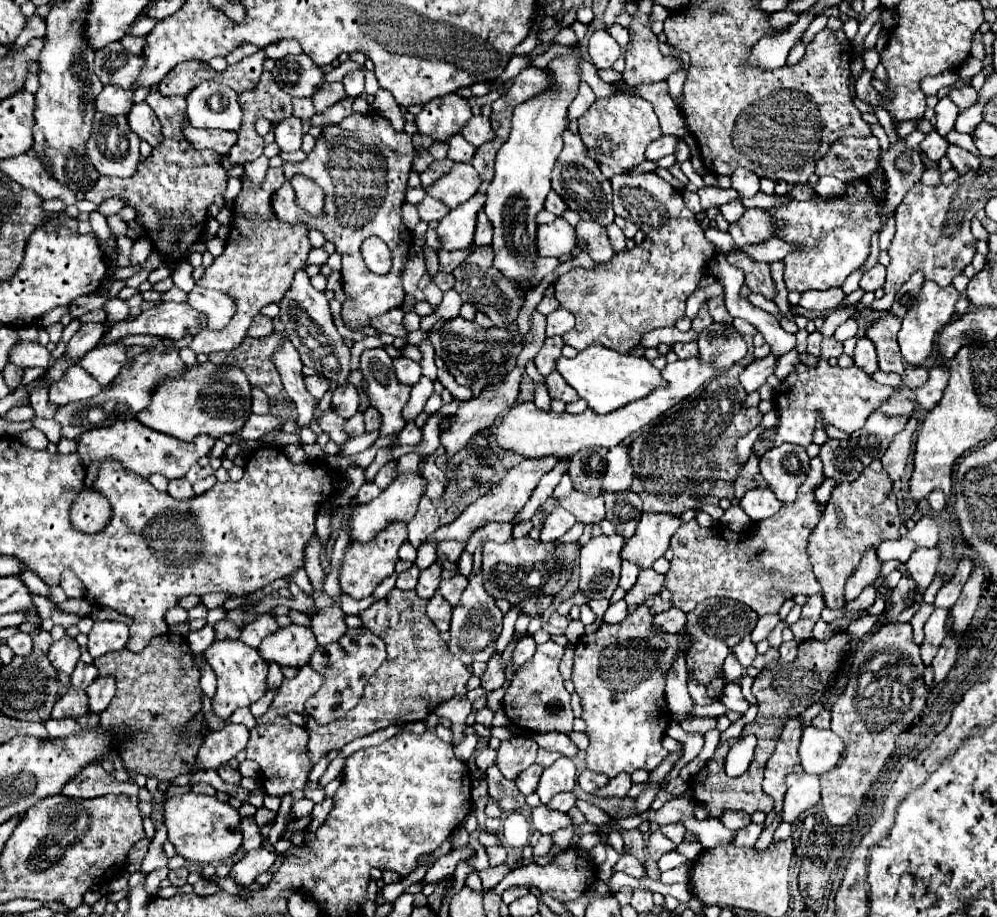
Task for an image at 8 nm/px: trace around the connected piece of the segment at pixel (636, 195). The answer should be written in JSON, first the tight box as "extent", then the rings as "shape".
{"extent":[555,173,715,353],"shape":[[[657,173],[615,175],[611,177],[611,185],[615,215],[633,221],[645,233],[645,241],[630,250],[615,253],[607,263],[599,263],[593,270],[571,269],[555,283],[555,297],[561,307],[575,315],[575,327],[563,335],[563,341],[577,351],[585,351],[591,343],[601,343],[603,347],[619,353],[629,353],[631,347],[639,345],[643,333],[657,327],[673,327],[685,317],[685,301],[697,289],[711,259],[715,257],[715,245],[707,241],[695,215],[685,207],[681,191],[673,189]]]}

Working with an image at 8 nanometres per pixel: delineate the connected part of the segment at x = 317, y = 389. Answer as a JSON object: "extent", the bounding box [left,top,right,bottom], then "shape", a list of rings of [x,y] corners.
{"extent":[305,377,329,399],"shape":[[[305,377],[305,387],[315,399],[321,399],[329,389],[329,381],[323,377]]]}

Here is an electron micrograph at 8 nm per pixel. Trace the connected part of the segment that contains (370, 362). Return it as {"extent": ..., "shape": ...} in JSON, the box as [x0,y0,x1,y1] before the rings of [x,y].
{"extent":[361,347,411,437],"shape":[[[383,347],[381,349],[369,349],[369,351],[363,351],[361,353],[361,371],[363,371],[363,379],[369,383],[369,389],[367,389],[369,403],[371,403],[371,407],[375,407],[381,413],[381,419],[383,419],[381,429],[379,429],[379,435],[381,437],[399,435],[403,431],[403,427],[405,427],[405,419],[401,415],[401,409],[405,407],[405,403],[409,399],[411,387],[409,385],[403,385],[395,377],[395,369],[393,369],[391,357],[387,355],[387,351]]]}

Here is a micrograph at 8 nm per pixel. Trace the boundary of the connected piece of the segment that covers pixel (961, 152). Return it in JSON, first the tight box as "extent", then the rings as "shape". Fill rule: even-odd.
{"extent":[947,145,981,175],"shape":[[[949,145],[947,157],[949,157],[953,169],[955,169],[959,175],[965,175],[967,171],[979,169],[979,163],[981,163],[979,157],[975,157],[973,153],[969,153],[969,151],[965,151],[965,149],[957,147],[957,145]]]}

